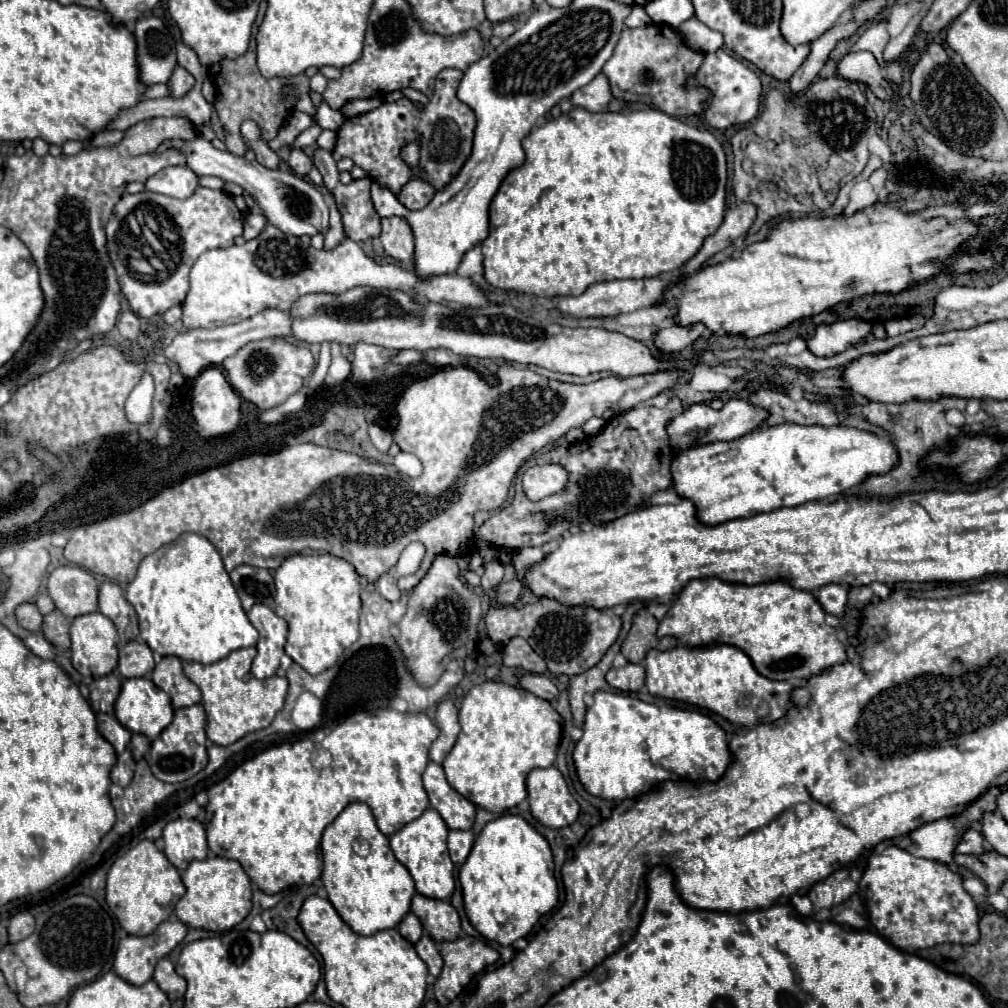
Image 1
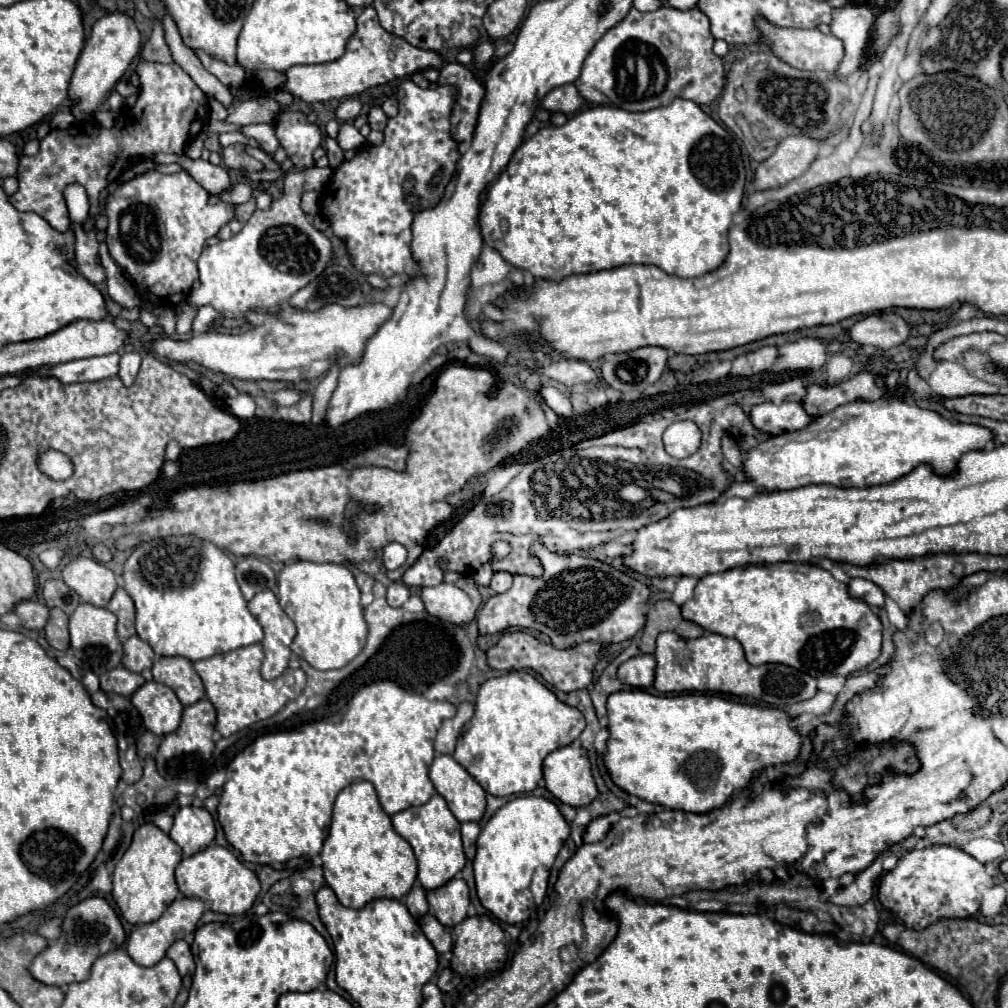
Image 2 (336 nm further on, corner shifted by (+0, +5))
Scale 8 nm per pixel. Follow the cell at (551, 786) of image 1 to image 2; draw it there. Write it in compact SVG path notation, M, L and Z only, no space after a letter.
M580 745L552 751L544 759L544 781L556 799L572 807L588 805L598 795L588 751Z

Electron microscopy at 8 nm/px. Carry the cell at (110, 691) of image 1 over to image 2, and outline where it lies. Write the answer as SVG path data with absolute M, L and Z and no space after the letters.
M116 667L100 676L100 689L106 693L118 693L124 697L130 697L142 683L144 677L140 673L134 673L126 667Z

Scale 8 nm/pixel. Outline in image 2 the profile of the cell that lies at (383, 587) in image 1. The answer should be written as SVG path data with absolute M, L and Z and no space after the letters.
M394 581L390 587L388 587L388 605L390 607L402 607L410 597L410 589L406 583L402 581Z

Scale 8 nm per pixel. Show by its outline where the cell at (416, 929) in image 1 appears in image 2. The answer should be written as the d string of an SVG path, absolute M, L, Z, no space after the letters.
M414 883L414 887L410 889L410 893L402 899L404 905L408 907L408 911L412 913L414 919L420 919L424 913L428 913L428 901L426 901L426 891L420 883Z

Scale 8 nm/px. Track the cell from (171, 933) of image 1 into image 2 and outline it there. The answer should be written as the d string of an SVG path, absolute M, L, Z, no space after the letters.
M182 897L182 899L176 899L164 913L158 921L152 921L152 923L146 923L146 925L140 925L136 927L130 937L128 937L128 955L138 963L138 965L144 965L144 967L152 967L156 965L158 961L162 961L166 957L166 949L180 937L186 937L188 933L196 931L198 927L198 921L202 917L206 909L206 903L202 899L190 899L190 897Z

